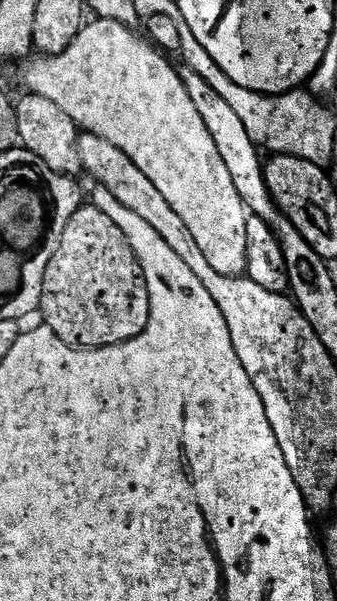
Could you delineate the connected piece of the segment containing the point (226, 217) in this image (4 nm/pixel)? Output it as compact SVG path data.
M103 18L87 21L67 50L59 54L38 56L25 63L27 86L25 89L31 94L52 100L75 121L79 131L100 136L104 140L108 140L108 144L116 144L116 148L120 148L120 152L124 152L124 156L128 156L132 160L132 164L136 164L136 168L140 168L140 172L144 172L144 176L148 176L148 180L152 180L152 184L156 184L158 191L164 195L164 200L168 200L168 204L172 204L172 209L178 213L180 220L184 220L188 232L192 232L192 238L196 240L200 252L204 252L204 258L208 260L208 264L212 264L212 268L216 268L216 272L220 272L220 276L243 277L247 273L246 261L248 260L248 208L244 204L244 200L240 200L240 192L236 192L236 184L232 182L232 175L228 172L228 167L224 164L219 149L216 148L216 140L212 138L208 124L204 124L199 109L192 102L192 96L188 96L188 88L184 84L179 69L174 68L173 64L166 59L169 57L149 37L143 36L141 33L138 35L138 32L137 29Z

